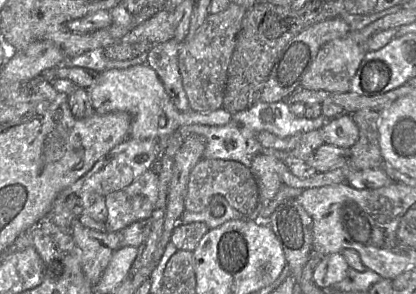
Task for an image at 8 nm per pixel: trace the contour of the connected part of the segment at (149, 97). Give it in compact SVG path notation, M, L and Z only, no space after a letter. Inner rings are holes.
M147 64L99 73L94 84L85 90L88 91L95 113L127 112L131 115L130 139L157 139L159 136L171 135L180 128L191 124L223 126L232 118L232 114L224 107L208 113L192 110L180 112L170 101L156 72Z

